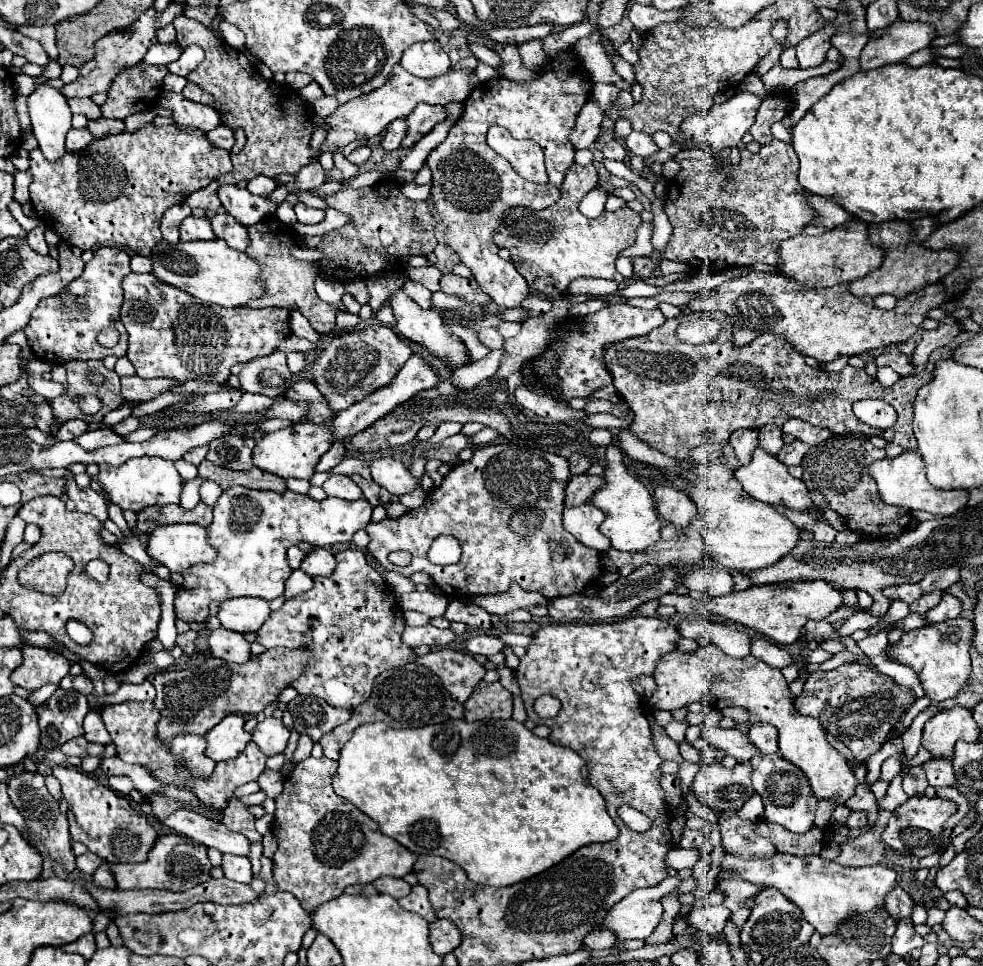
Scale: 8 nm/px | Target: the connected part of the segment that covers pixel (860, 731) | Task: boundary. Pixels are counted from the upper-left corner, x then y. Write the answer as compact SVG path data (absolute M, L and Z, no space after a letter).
M853 662L843 664L831 672L809 674L803 694L795 700L795 708L801 716L821 720L823 728L843 742L853 752L857 762L865 762L887 742L887 736L899 722L903 708L907 708L913 700L915 696L909 688L895 684L885 674L873 672L871 668Z

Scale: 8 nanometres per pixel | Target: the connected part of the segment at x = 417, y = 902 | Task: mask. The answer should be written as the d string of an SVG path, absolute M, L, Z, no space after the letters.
M413 886L411 892L409 892L405 898L397 900L397 902L399 902L401 908L405 908L405 910L409 910L409 912L413 912L413 914L419 914L419 916L425 918L427 922L437 920L435 910L431 908L431 904L429 904L429 900L427 900L427 890L425 890L423 886Z

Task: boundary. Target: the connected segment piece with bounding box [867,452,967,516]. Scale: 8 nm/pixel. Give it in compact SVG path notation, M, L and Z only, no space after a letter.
M903 452L897 458L877 460L867 468L867 472L877 482L879 498L889 506L901 506L909 512L925 510L933 516L951 516L967 504L967 492L955 492L955 490L943 492L943 490L931 488L931 484L927 482L927 476L925 476L923 458L917 452Z

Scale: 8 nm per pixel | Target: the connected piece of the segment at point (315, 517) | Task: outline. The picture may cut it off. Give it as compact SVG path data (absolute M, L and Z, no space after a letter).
M229 488L219 496L213 506L213 522L207 528L207 542L217 550L215 562L195 564L187 572L183 572L183 584L175 592L175 614L183 622L205 622L207 610L213 600L225 602L237 596L253 596L263 600L275 600L283 594L283 584L291 576L291 568L287 564L287 548L299 542L311 542L315 546L331 546L339 542L349 542L353 534L365 528L371 522L373 506L367 500L341 500L341 498L325 498L321 502L295 494L291 490L277 494L269 490L249 490L249 488Z

